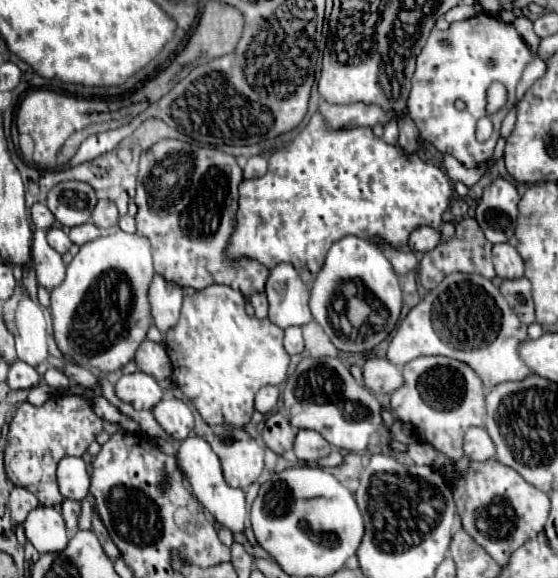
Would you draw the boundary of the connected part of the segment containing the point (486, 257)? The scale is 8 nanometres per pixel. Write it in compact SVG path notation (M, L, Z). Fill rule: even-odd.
M463 217L457 225L455 225L455 235L449 241L443 241L441 245L437 245L435 249L427 251L419 263L419 279L421 285L425 289L435 289L445 275L461 271L461 273L479 273L487 279L495 277L495 269L491 263L491 243L485 239L481 227L477 225L477 221L473 217Z

